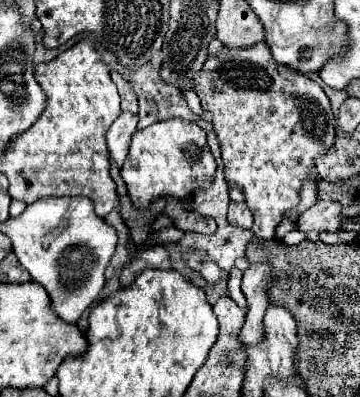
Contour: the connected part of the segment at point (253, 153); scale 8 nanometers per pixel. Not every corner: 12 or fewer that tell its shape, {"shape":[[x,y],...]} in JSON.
{"shape":[[265,43],[197,73],[225,179],[273,239],[337,119]]}

